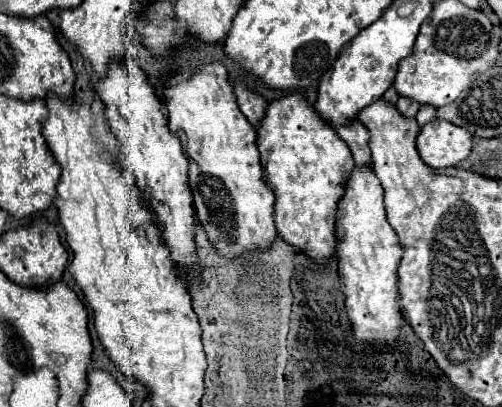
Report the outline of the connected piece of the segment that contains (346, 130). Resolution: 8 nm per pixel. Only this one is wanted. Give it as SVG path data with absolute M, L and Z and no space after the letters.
M353 118L347 124L335 126L335 132L345 140L345 144L351 148L351 154L355 158L355 164L365 164L371 160L371 152L367 146L369 132L365 132L365 126Z

